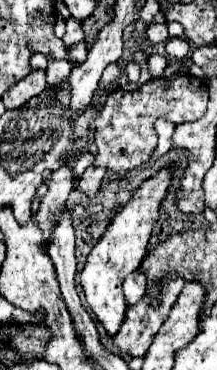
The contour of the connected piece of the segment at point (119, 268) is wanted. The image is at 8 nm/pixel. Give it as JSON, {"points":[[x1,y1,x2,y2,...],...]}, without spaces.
{"points":[[162,168,154,178,146,180,132,196,132,200,112,218,106,234,100,238,100,242,92,248,88,262,80,274,80,284,86,294,86,302,92,308,98,322,104,326,108,336,114,336,120,324,124,322,126,314,126,300,122,294,122,282,128,274,136,272,146,256,148,240,152,234,152,228,158,220,158,208,160,202,166,196,170,184,170,168]]}

